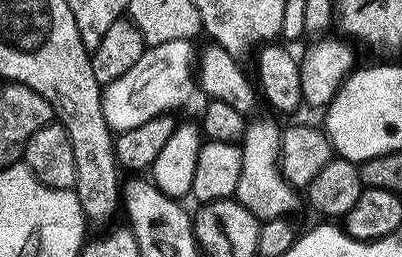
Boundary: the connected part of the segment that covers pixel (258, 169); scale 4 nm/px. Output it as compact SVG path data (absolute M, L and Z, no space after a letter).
M258 121L255 125L253 122L247 124L246 137L241 143L244 155L244 175L240 175L240 187L236 200L244 207L248 207L248 211L252 211L252 215L256 215L263 223L275 221L278 217L293 218L295 216L293 213L298 209L299 190L289 185L282 174L282 134L283 130L277 129L270 121Z

